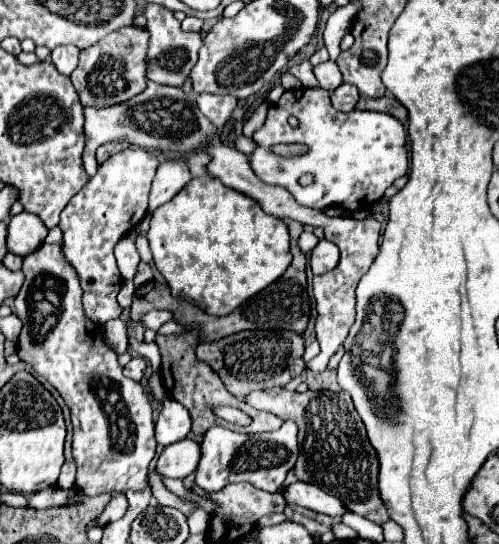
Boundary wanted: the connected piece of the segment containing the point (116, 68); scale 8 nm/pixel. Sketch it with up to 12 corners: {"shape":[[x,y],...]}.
{"shape":[[128,26],[80,52],[70,78],[82,106],[146,90],[146,28]]}

